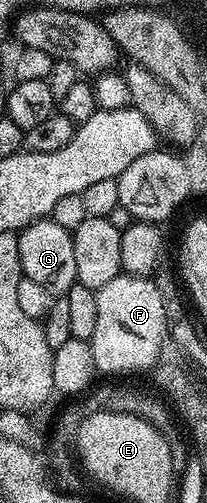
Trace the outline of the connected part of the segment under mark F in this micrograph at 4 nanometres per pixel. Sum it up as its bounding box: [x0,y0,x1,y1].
[88,275,168,374]

